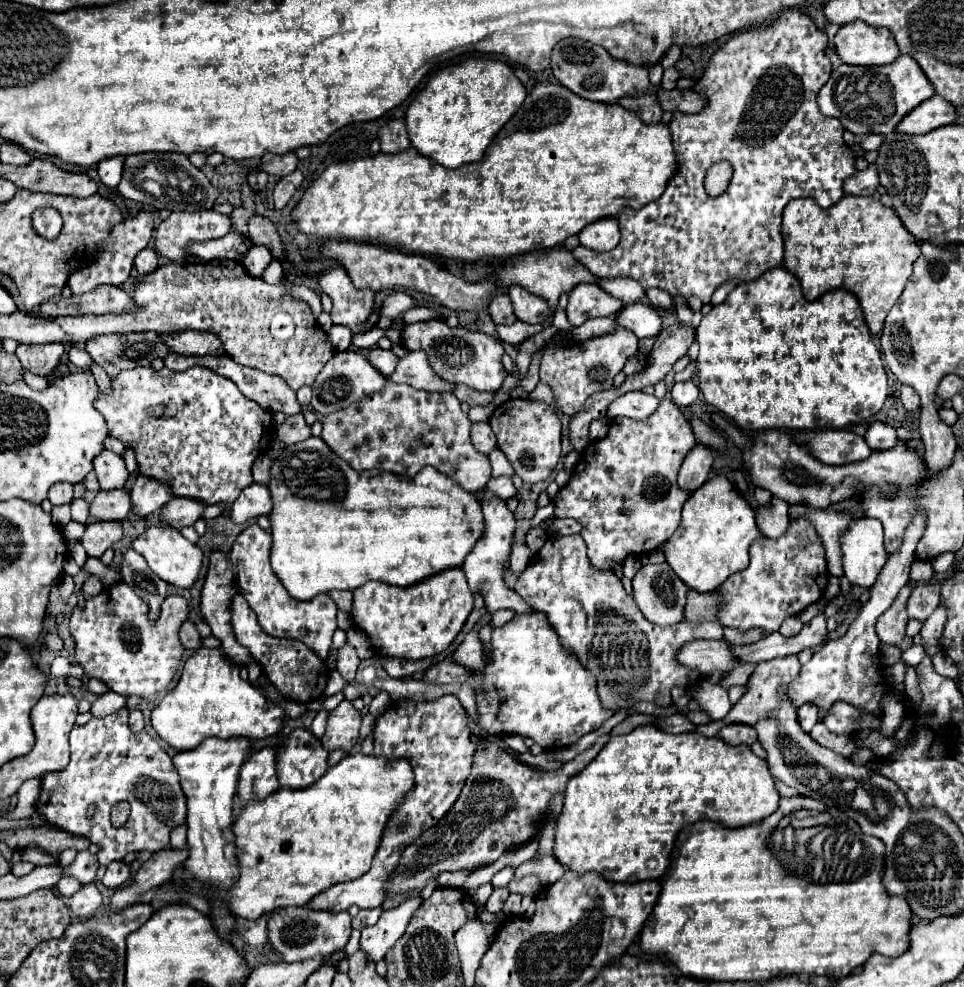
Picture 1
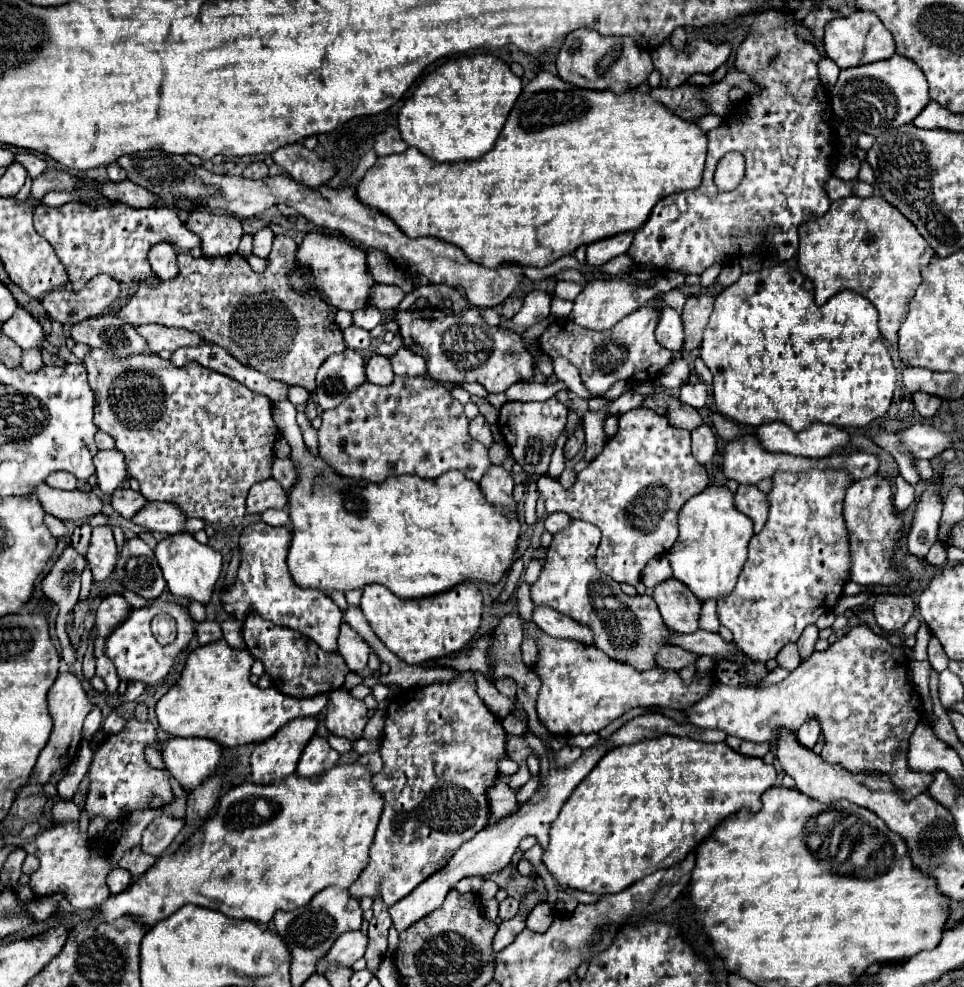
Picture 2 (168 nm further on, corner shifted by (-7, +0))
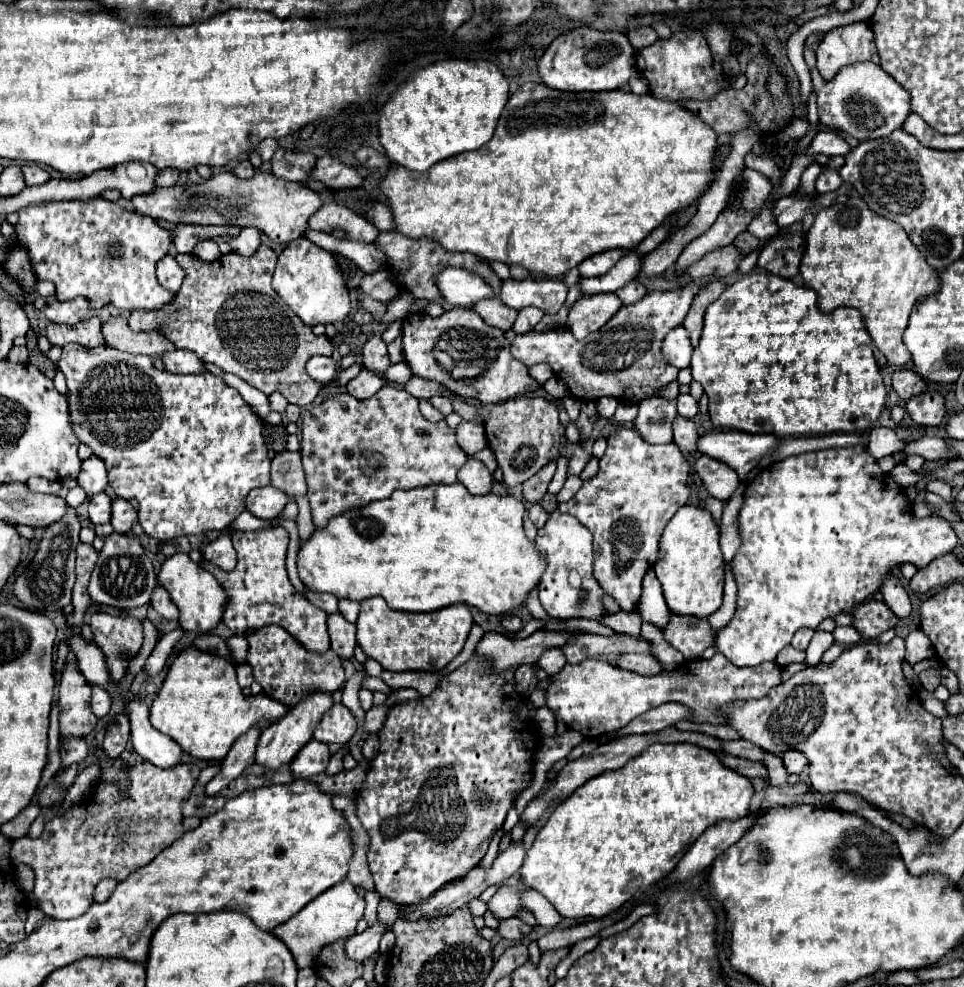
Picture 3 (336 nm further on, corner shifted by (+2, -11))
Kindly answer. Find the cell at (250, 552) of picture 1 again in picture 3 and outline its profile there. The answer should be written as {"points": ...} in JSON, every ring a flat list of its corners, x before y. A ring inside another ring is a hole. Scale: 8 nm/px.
{"points":[[271,527,265,531,233,531,233,547,237,551,237,567,231,573,221,571,211,563,203,563,213,573,219,585,227,593,227,605,223,609,223,623,237,635,261,629,265,625,279,625,289,631,307,651,325,653,329,651,327,635,327,613,309,603,295,591,285,571,285,553,289,535,283,527]]}

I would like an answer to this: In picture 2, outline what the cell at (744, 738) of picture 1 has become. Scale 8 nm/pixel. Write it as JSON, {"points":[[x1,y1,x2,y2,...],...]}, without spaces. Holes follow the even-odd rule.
{"points":[[728,736,728,738,726,738,726,744,728,744,732,750,736,750,736,752,740,752,740,754,744,754,744,756,750,756,750,758,762,758,762,756,770,750,770,744,766,744,766,742,756,744,756,742,740,740,740,738,736,738,736,736]]}

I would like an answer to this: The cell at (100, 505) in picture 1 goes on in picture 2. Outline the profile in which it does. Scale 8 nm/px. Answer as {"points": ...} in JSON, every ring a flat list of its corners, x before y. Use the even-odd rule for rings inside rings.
{"points":[[40,484,26,498,36,498,42,508,58,520,86,520,102,512,102,500,82,490,56,490,48,484]]}

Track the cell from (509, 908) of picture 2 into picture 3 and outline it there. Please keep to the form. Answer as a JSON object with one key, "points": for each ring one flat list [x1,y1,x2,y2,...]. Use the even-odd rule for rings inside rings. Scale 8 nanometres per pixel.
{"points":[[509,917,509,919,501,919,501,921,499,921,497,931,499,931,501,937,511,939,511,941,517,941,517,939,521,939,523,935,527,935,527,933,531,931,531,927,525,925,519,917]]}

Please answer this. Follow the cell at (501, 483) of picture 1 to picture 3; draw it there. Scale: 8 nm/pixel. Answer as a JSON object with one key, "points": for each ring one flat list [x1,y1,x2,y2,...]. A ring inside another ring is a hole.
{"points":[[619,425,607,439,607,451,599,459,599,471,595,477,583,481,583,487,577,491,573,499,567,503,559,503,557,511,577,517,593,535,593,551,595,551,595,579,603,587,603,591,621,605,621,609,631,611,637,607,641,597,641,579,655,565,659,539,667,521,675,515,679,507,683,507,691,495,689,491,689,475,691,465,685,455,675,447,675,443,651,445,647,443,633,425]]}

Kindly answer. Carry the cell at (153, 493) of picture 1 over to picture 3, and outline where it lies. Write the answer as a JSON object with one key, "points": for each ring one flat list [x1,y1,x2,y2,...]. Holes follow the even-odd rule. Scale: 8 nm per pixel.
{"points":[[99,493,89,499,89,519,93,525,111,523,111,499,107,493]]}

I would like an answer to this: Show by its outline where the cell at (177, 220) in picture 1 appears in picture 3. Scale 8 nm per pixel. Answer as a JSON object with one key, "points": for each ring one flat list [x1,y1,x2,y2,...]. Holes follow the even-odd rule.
{"points":[[213,239,199,241,199,243,195,245,195,249,193,249,193,255,195,255,197,259,201,259,201,261,207,261,207,263,211,263,211,261,215,261,215,259,219,259,219,257,221,257,219,243,215,243]]}

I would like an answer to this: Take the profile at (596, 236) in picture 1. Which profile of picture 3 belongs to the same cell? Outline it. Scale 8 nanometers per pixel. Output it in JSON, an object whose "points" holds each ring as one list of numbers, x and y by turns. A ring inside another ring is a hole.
{"points":[[609,249,609,251,603,251,599,255,593,255,589,259,585,259,583,263,579,263,579,273,581,277,601,277,605,275,619,259,623,257,623,251,621,249]]}

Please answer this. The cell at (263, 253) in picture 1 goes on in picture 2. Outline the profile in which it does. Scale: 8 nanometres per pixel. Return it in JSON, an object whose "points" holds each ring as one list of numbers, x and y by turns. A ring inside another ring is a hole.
{"points":[[268,226,258,230,254,234,254,254,260,258,266,258,272,250,272,240,274,240,274,232]]}

